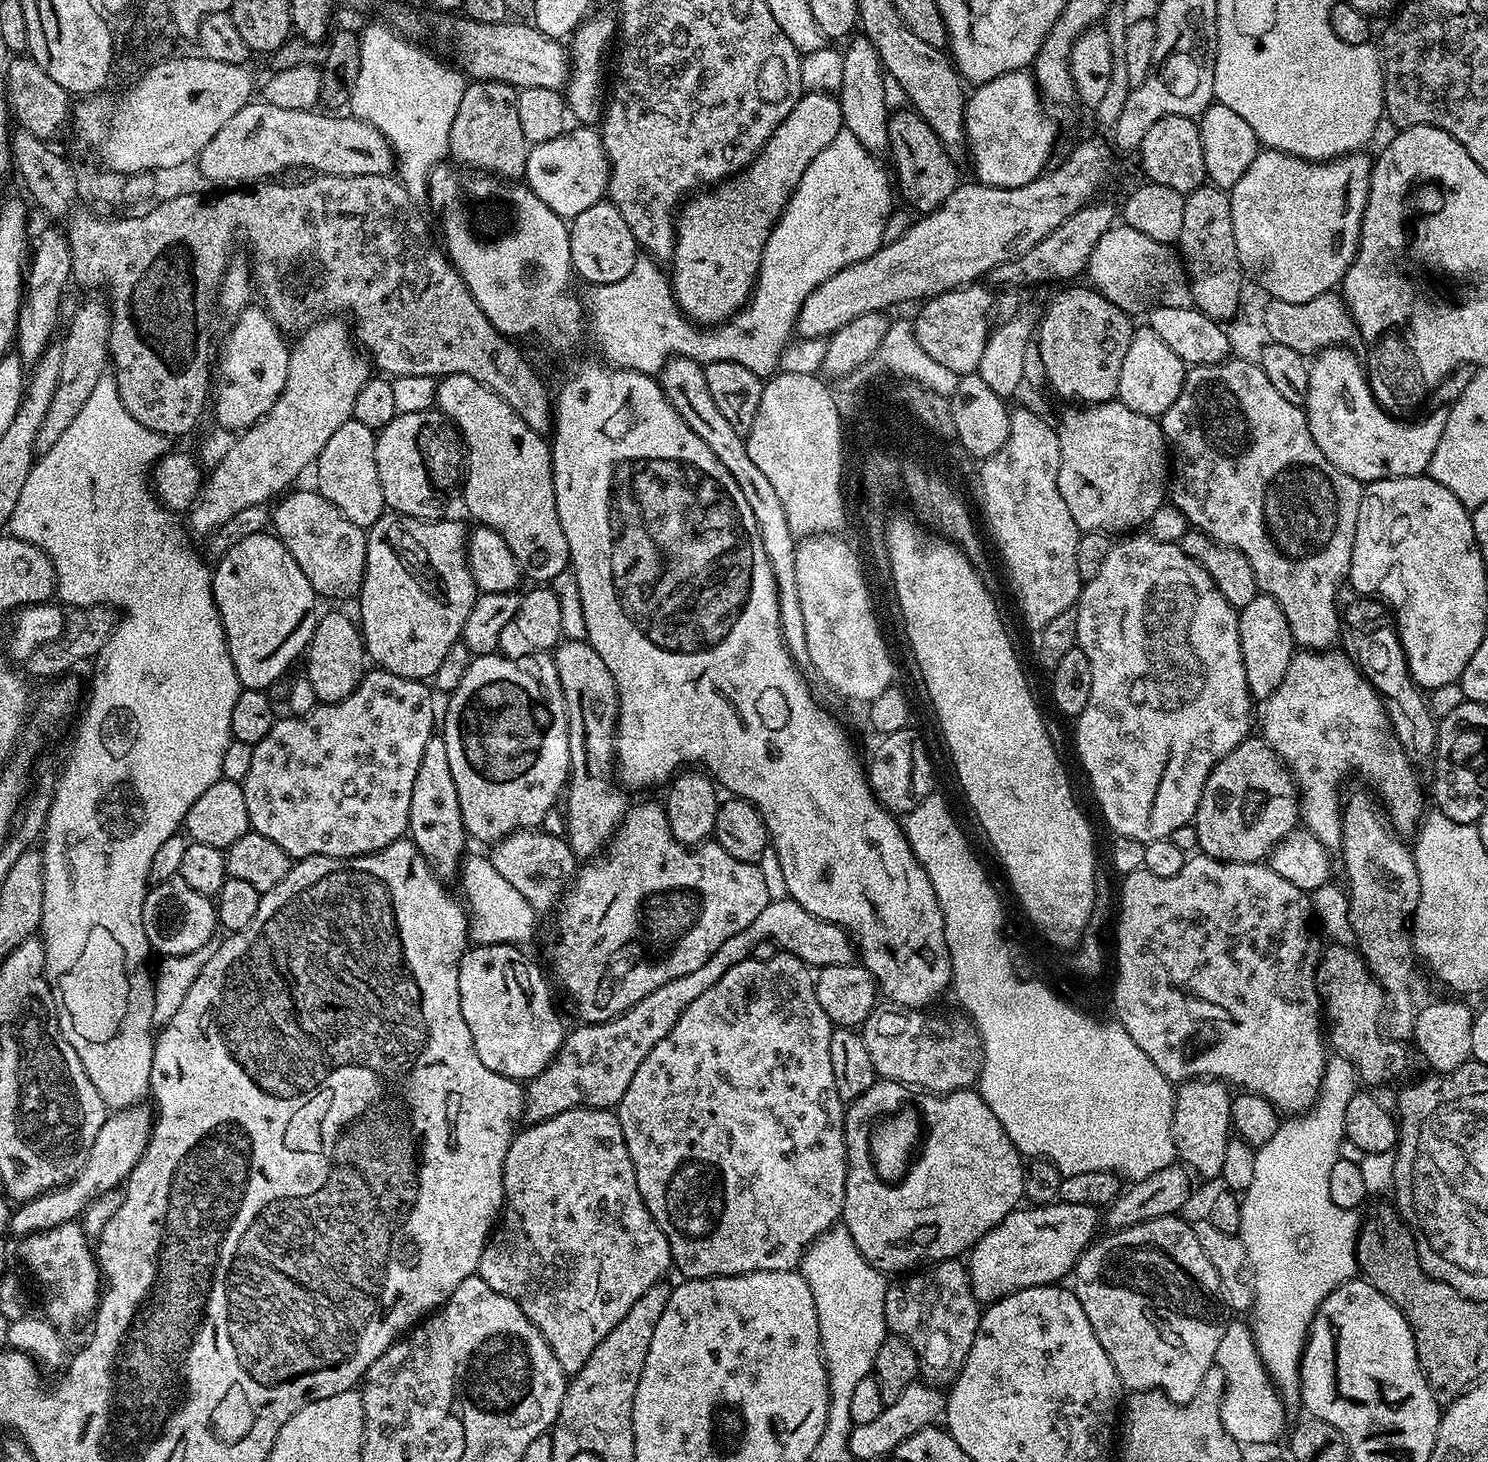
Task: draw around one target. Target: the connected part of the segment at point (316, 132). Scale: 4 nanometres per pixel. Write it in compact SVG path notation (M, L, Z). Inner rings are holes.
M250 102L238 110L238 114L234 114L234 118L230 118L230 122L226 122L226 126L222 126L222 130L218 130L218 134L214 134L214 138L210 138L208 145L200 151L198 165L208 182L272 178L275 177L272 176L275 172L280 172L283 168L313 168L313 173L326 176L386 176L397 167L396 153L388 145L388 139L365 120L359 120L351 114L340 116L344 114L325 114L320 110L306 108L282 110L282 106L267 102L256 103Z

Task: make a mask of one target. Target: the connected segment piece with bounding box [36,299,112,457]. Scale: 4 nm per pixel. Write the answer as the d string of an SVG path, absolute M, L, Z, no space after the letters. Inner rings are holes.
M107 299L84 300L76 308L72 321L68 324L68 337L62 340L62 374L58 374L58 387L54 390L54 398L50 407L46 410L46 418L42 418L42 427L38 429L36 439L37 457L45 456L62 433L78 418L78 410L86 406L86 398L94 391L94 386L102 383L100 376L110 364L108 355L108 339L110 338L110 326L112 325L112 313Z

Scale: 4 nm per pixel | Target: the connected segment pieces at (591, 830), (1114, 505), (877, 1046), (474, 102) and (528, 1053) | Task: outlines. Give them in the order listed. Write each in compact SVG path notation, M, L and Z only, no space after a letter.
M565 639L556 645L554 659L568 711L568 741L572 751L570 779L566 785L566 839L577 858L591 858L611 840L626 811L625 793L613 783L618 711L616 683L610 670L606 670L606 662L598 658L598 650L594 650L587 639Z
M1119 399L1105 400L1103 404L1072 406L1061 418L1060 433L1060 473L1058 490L1070 518L1080 528L1081 533L1115 532L1127 533L1136 530L1139 524L1147 525L1154 510L1165 503L1166 489L1170 484L1170 452L1166 447L1164 430L1159 419L1143 416L1130 410Z
M877 1007L862 1025L877 1077L937 1094L968 1090L979 1081L984 1047L971 1019L963 1015L931 1016L931 1011L919 1008L887 1007Z
M501 80L469 83L458 105L458 114L454 114L454 126L450 126L448 151L457 165L472 170L500 168L501 177L523 177L530 145L522 134L522 122L518 122L517 95L517 89Z
M515 943L503 944L478 944L469 947L465 951L464 957L460 959L460 969L458 970L458 994L460 995L460 1009L462 1010L462 1018L466 1018L466 1026L472 1035L472 1041L476 1047L478 1058L482 1058L482 1066L486 1066L490 1070L494 1070L500 1076L506 1076L510 1080L517 1082L531 1082L536 1079L538 1074L542 1074L542 1070L548 1068L548 1064L558 1054L561 1044L564 1042L566 1035L566 1027L560 1021L560 1016L556 1013L556 1008L552 1005L552 996L548 993L548 984L540 976L535 976L530 969L527 968L528 960L519 952L521 950Z

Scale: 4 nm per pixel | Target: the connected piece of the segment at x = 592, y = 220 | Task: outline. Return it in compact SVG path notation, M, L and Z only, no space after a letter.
M601 202L582 210L582 214L570 220L570 256L575 275L586 280L590 286L609 284L626 278L634 270L638 255L638 245L626 218L622 218L620 209L611 202Z

